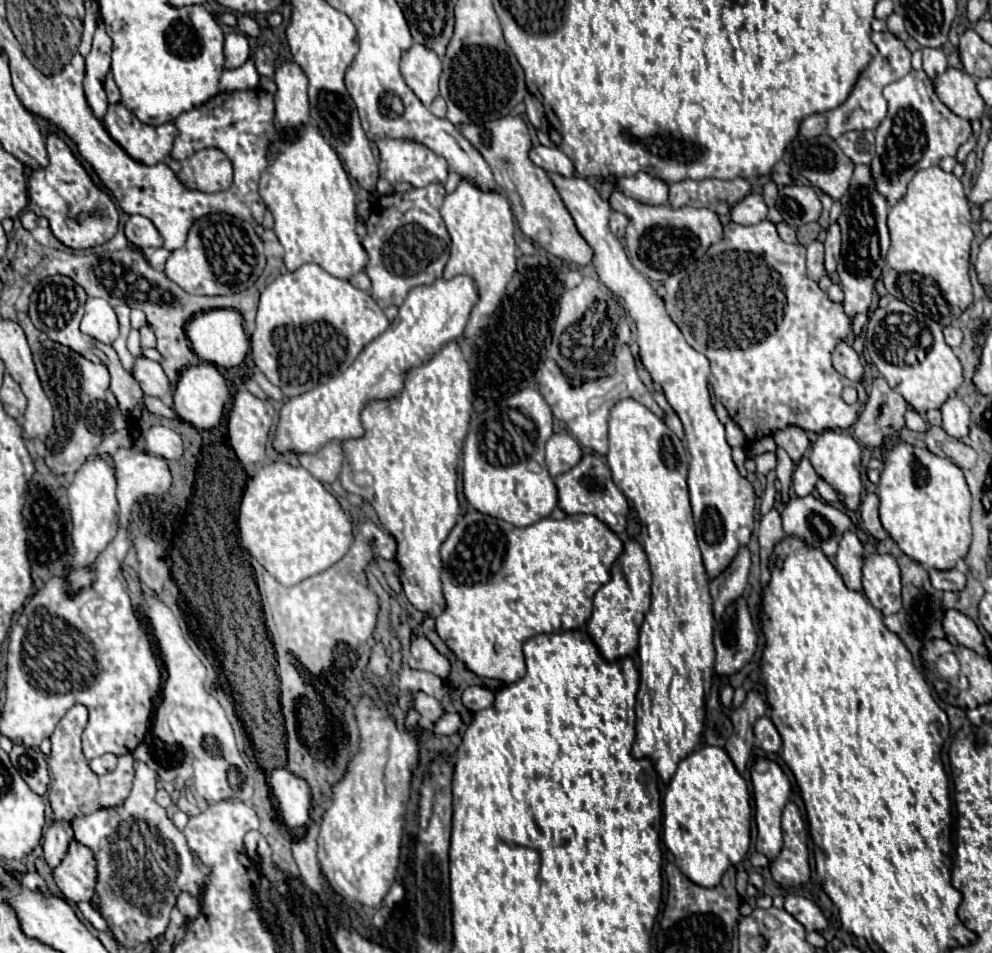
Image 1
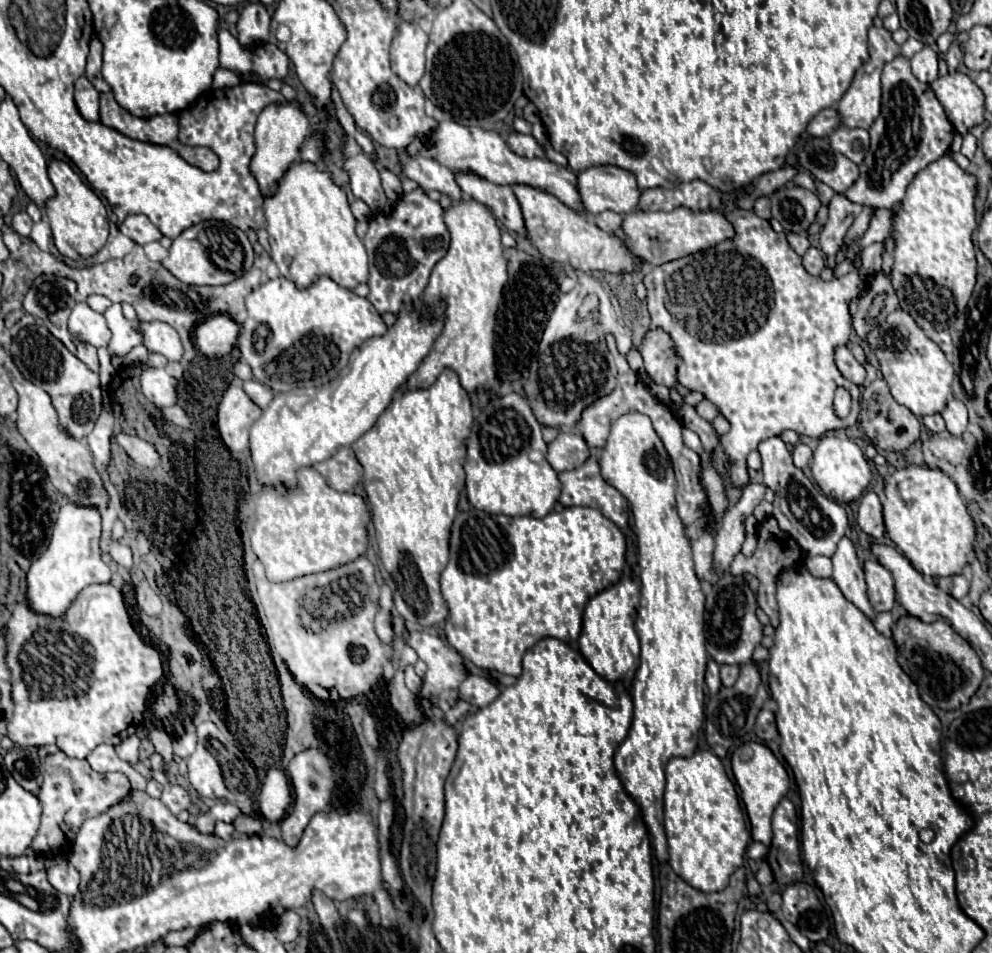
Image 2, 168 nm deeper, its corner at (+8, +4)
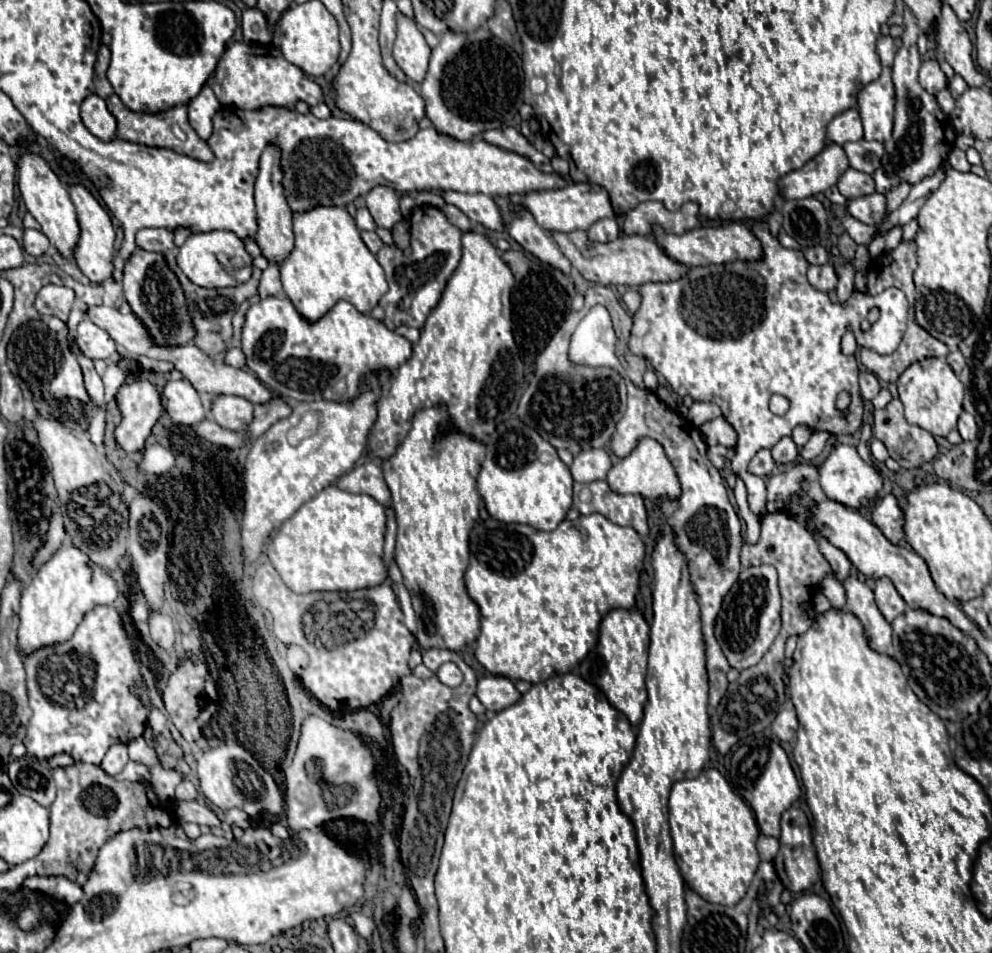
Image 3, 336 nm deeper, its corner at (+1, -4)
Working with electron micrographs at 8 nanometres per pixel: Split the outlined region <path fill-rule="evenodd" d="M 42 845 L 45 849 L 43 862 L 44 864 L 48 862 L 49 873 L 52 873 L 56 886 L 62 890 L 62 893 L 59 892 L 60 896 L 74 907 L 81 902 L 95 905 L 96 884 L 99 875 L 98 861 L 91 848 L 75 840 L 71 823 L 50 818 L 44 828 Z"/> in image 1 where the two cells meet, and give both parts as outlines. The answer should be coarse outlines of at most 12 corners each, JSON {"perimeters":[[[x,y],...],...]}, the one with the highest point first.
{"perimeters":[[[48,820],[43,862],[60,863],[75,836],[71,823]],[[72,839],[49,873],[71,906],[95,905],[99,872],[91,848]]]}

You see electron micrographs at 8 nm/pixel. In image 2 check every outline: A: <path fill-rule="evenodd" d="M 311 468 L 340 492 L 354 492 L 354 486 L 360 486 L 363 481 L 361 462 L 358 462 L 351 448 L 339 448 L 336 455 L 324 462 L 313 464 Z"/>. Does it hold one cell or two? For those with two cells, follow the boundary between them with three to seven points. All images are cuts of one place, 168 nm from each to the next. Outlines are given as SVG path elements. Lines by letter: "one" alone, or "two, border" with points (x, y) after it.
A: one

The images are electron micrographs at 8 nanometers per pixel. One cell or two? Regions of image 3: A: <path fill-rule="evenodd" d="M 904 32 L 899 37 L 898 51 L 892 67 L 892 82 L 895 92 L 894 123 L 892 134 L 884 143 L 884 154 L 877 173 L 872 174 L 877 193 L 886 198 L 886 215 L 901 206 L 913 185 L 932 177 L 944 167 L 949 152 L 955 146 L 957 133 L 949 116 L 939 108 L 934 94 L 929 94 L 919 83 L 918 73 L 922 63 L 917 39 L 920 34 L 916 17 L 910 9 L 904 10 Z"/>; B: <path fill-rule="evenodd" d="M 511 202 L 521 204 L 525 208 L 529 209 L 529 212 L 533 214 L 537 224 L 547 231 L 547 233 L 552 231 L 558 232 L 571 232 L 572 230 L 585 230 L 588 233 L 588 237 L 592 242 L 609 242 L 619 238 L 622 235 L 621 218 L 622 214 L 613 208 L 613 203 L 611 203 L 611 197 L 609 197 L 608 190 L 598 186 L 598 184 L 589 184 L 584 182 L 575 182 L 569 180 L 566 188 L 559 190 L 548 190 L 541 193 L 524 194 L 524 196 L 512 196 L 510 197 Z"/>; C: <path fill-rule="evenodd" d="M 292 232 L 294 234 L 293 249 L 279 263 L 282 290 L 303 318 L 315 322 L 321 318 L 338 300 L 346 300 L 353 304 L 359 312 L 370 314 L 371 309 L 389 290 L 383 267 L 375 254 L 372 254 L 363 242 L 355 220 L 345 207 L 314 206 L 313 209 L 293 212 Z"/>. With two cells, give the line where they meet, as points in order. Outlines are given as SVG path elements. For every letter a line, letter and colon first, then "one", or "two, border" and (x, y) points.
A: two, border (911, 187), (905, 183), (899, 184), (884, 194)
B: two, border (618, 220), (613, 217), (603, 217), (593, 223), (586, 231)
C: one

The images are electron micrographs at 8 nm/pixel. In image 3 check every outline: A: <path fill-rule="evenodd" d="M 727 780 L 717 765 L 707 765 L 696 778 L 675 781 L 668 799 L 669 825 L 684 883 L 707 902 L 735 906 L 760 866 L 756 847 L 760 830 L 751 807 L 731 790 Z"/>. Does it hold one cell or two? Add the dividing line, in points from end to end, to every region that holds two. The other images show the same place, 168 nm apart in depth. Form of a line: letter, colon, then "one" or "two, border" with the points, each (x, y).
A: one

